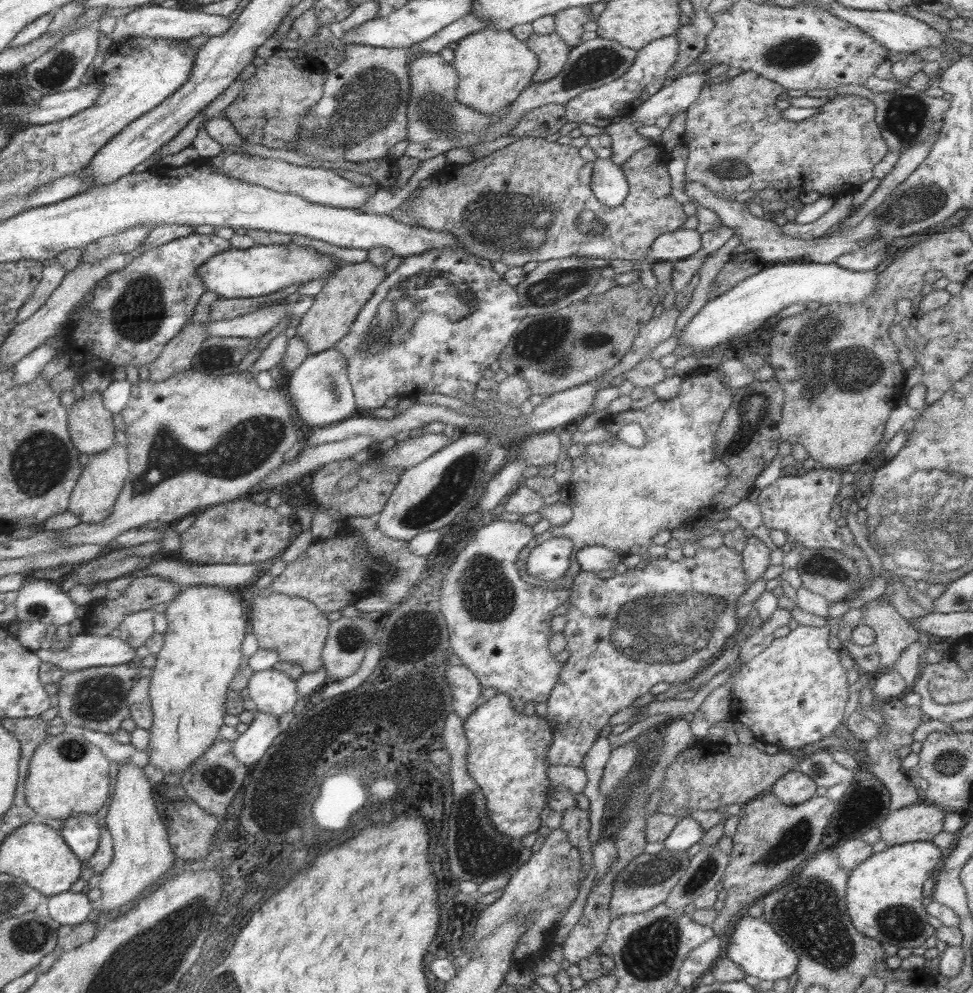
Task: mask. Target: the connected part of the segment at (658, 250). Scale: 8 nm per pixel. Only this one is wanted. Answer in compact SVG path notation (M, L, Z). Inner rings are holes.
M679 229L666 232L654 240L645 260L654 265L661 261L677 262L688 259L702 248L702 235L696 230Z

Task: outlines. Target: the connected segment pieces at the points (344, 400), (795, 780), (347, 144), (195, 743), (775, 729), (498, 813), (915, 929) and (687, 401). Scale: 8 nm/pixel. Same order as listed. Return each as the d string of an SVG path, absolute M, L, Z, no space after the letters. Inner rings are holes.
M334 347L316 354L309 353L290 376L285 391L300 420L308 426L323 427L358 415L359 406L355 403L345 356Z
M794 768L772 785L771 793L786 804L798 804L814 797L816 788L813 778Z
M470 13L446 26L434 36L408 48L393 49L369 44L347 44L344 49L345 58L340 59L338 67L330 70L326 77L322 98L301 116L299 136L290 144L290 150L294 150L300 156L310 155L326 165L337 160L357 163L390 155L390 149L394 144L400 140L407 140L407 106L409 105L407 100L410 98L410 79L406 76L408 75L407 62L410 62L413 54L438 53L448 47L450 42L458 42L489 24L491 22L487 18Z
M192 585L180 589L167 604L163 612L167 618L167 629L163 634L165 643L157 652L157 663L153 668L149 698L153 710L153 727L150 730L149 762L168 774L170 771L182 774L196 757L204 754L220 738L220 726L227 714L230 682L236 677L241 665L241 646L249 631L247 600L241 600L228 587Z
M798 625L784 637L774 639L766 650L749 660L733 678L729 720L746 725L757 741L776 744L782 750L798 750L837 733L850 699L847 670L840 664L840 651L828 645L830 626Z
M496 694L466 718L463 728L468 740L467 773L482 789L490 823L512 839L536 833L542 826L540 812L547 806L547 794L554 787L547 777L550 762L546 751L553 738L547 719L516 713L506 695Z
M914 841L889 846L882 852L872 853L850 872L847 882L846 898L847 909L851 921L858 932L880 941L884 946L896 945L901 947L918 948L922 946L930 936L935 936L937 928L928 923L928 913L925 909L926 898L922 895L922 886L930 877L934 877L938 861L944 852L932 841Z
M711 369L707 374L694 374L687 375L682 379L680 390L678 394L672 398L672 400L662 400L658 399L652 404L644 407L643 409L633 410L628 409L627 411L621 413L614 413L614 420L610 420L610 422L606 422L606 424L602 424L609 430L609 434L611 434L606 440L602 442L593 442L592 444L587 444L585 446L584 452L579 456L573 456L573 476L570 478L570 489L574 491L574 496L572 496L571 507L573 510L572 518L562 526L551 526L548 530L543 532L540 535L535 535L534 540L531 540L520 552L518 557L518 562L515 562L515 565L518 566L519 575L530 585L530 586L538 586L543 590L556 590L557 588L567 588L567 586L571 586L573 584L574 577L581 571L580 563L576 560L576 552L578 552L581 548L585 546L605 546L610 550L613 550L616 554L619 555L631 555L631 554L640 554L642 556L647 555L648 546L654 544L652 538L657 532L660 530L673 530L681 528L683 524L690 521L696 521L702 516L709 517L711 511L713 510L712 504L715 496L722 490L724 490L729 485L729 476L730 470L724 462L722 462L715 453L715 434L718 430L719 424L723 420L723 416L726 414L726 411L731 407L734 393L733 389L730 389L728 386L724 385L723 377L718 373L718 369ZM629 422L637 422L642 426L646 433L646 446L642 446L642 448L634 448L633 446L628 446L625 442L618 440L617 432L624 426L624 424L628 424ZM556 537L564 537L569 538L575 544L575 550L573 550L573 554L571 554L571 563L568 572L558 580L540 580L535 576L530 576L527 571L527 558L529 557L530 551L539 544L542 544L545 540L550 540L550 538Z

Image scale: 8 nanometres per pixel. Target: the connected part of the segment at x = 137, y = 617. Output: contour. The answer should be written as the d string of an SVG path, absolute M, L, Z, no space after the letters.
M152 608L126 615L119 626L119 637L132 648L144 646L150 636L155 633L154 613L156 612Z

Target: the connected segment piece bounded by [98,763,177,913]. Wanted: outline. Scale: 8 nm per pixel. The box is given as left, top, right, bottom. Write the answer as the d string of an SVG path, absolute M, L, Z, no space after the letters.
M132 763L120 764L106 824L113 838L113 859L98 884L102 891L98 905L104 913L136 900L144 888L164 876L177 858L169 843L166 825L158 815L153 783L144 775L143 767Z

